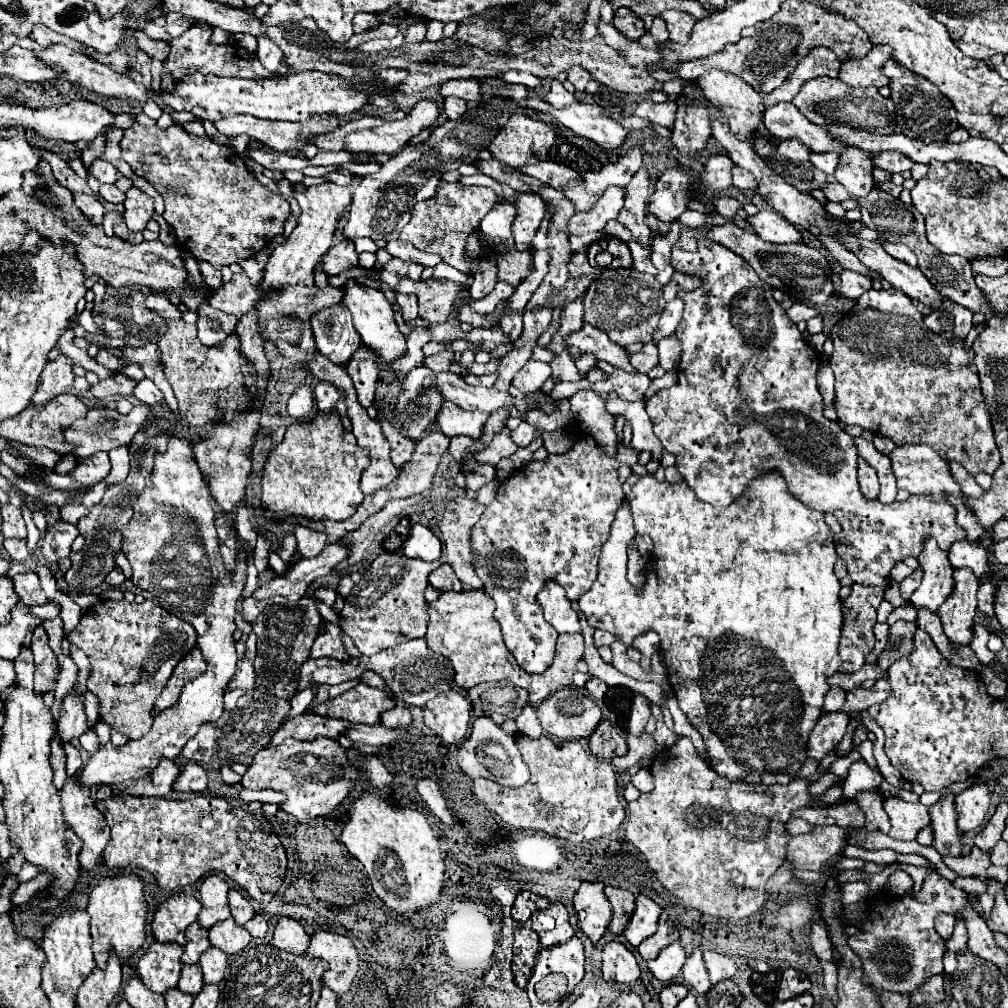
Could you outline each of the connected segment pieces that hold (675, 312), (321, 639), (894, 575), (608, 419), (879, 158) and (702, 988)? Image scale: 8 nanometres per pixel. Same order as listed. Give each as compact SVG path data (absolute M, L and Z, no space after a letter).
M676 296L674 300L670 300L666 304L666 308L660 312L660 326L656 330L656 342L664 336L670 336L674 334L678 322L680 322L680 316L682 316L682 300L680 296Z
M322 622L322 632L316 636L312 644L312 658L336 658L340 662L348 660L350 656L346 654L342 640L340 640L340 628L336 624Z
M901 561L896 562L890 572L890 579L894 582L900 583L900 580L904 580L906 577L910 576L914 570L904 564Z
M581 391L569 399L573 416L580 422L580 428L584 432L588 432L590 436L594 436L598 440L598 444L602 446L604 452L608 452L610 456L616 454L616 432L614 432L614 418L606 412L604 402L598 394L592 391Z
M876 152L876 154L870 154L870 158L872 158L874 166L878 166L890 174L894 174L894 172L902 174L906 170L912 170L912 166L914 166L914 162L908 160L908 156L902 152Z
M696 950L694 954L688 956L688 960L682 968L682 978L698 994L706 994L712 988L712 984L708 980L708 970L706 970L704 960L702 960L702 952Z

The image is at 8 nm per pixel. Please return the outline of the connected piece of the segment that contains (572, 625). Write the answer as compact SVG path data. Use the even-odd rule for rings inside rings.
M546 580L544 588L536 594L536 602L542 608L544 620L556 628L558 634L580 632L578 614L572 610L564 588L556 580Z

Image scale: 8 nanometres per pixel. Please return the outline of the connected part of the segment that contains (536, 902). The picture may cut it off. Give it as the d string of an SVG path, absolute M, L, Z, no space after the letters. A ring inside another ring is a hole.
M520 892L514 902L514 908L512 908L512 918L518 922L518 926L522 926L530 920L530 916L536 910L546 910L548 906L550 906L550 902L542 896L536 896L530 892Z

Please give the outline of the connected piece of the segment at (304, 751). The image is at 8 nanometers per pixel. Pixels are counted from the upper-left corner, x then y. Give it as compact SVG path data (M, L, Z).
M318 736L312 742L288 738L284 744L276 748L262 748L254 756L254 764L242 776L242 786L248 790L270 788L276 792L284 792L288 798L280 806L280 810L292 814L300 822L308 822L312 818L330 816L332 812L336 812L360 778L368 780L374 788L390 784L390 772L378 758L362 758L360 764L352 766L346 750L332 738Z

